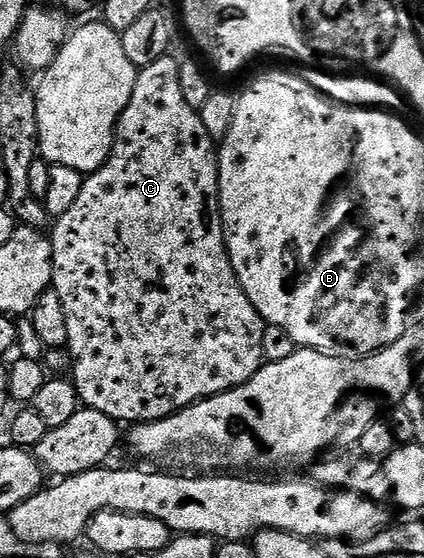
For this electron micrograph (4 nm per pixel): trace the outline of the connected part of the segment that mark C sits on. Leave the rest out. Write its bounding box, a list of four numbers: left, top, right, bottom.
[50,55,266,426]

